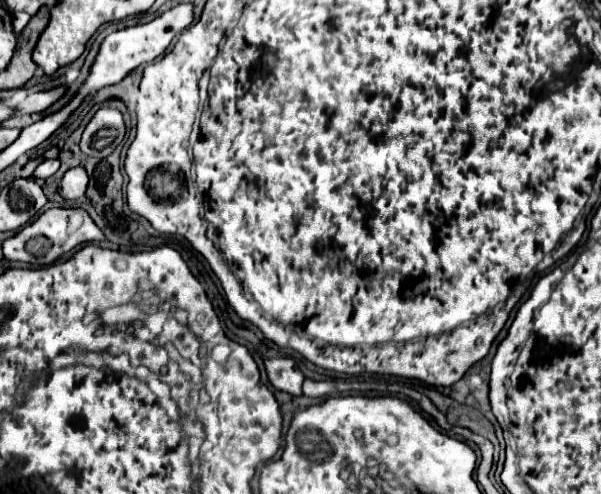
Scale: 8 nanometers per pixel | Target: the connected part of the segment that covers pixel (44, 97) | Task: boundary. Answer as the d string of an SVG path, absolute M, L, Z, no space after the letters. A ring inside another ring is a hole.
M60 84L60 86L52 88L52 90L34 92L34 94L30 94L22 104L18 104L18 106L16 106L16 110L18 110L20 114L44 112L44 110L46 110L46 108L50 108L58 98L62 98L62 96L64 96L66 88L68 88L68 84Z

